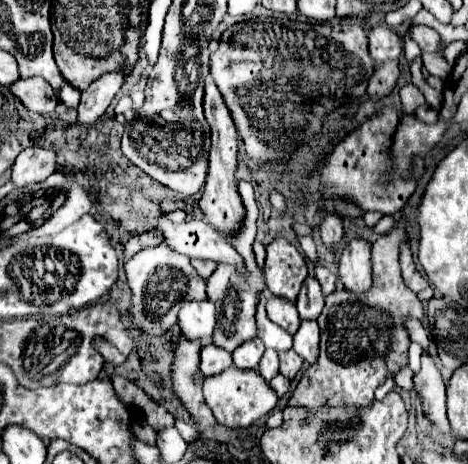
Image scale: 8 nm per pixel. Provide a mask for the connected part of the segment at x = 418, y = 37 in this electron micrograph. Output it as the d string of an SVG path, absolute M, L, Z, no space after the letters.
M417 25L411 29L411 35L413 39L417 41L417 45L421 47L421 51L431 51L431 53L437 53L441 47L443 47L443 41L439 37L437 31L425 27L425 25Z

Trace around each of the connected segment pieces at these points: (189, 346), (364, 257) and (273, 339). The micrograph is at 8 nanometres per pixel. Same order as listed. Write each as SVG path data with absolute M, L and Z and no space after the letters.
M183 335L177 341L177 351L175 359L171 365L171 379L173 379L173 391L179 397L179 401L187 407L189 415L193 421L201 423L201 435L193 441L193 445L203 439L205 429L215 425L213 413L209 411L205 399L203 399L203 375L199 369L199 351L201 351L201 341L185 339Z
M353 239L343 249L338 266L344 287L353 293L367 291L371 287L371 243L365 239Z
M261 293L259 307L257 307L257 333L259 339L265 343L265 347L271 347L275 351L287 351L293 347L293 337L285 333L285 329L277 327L273 321L269 321L265 311L265 295Z

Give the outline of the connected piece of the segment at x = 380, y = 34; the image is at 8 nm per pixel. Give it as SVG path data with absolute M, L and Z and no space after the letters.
M373 27L369 31L369 55L375 61L397 59L401 53L403 53L403 43L389 27Z

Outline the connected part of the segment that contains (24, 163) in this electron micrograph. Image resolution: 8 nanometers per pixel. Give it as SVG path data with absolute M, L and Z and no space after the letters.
M31 145L17 155L13 165L13 175L27 175L27 185L39 183L57 171L57 153L55 149L45 149Z

